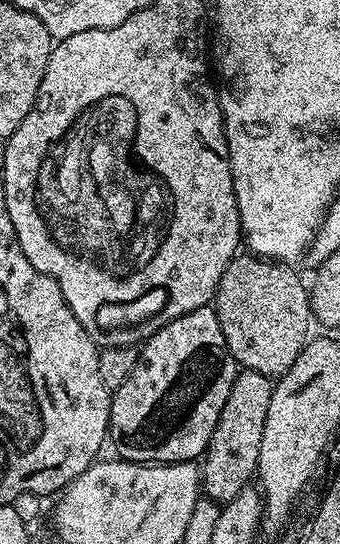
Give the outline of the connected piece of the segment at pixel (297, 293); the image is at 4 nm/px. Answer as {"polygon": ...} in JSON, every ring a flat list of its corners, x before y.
{"polygon":[[249,253,239,254,230,262,228,269,224,269,224,277,220,277,220,285,218,292,214,294,212,306,220,321,224,341,239,368,277,377,288,373,288,369,292,369,292,361,296,361,296,357,300,357,305,349,312,335,310,293,307,284,302,284,301,277,294,270,293,266,260,259]]}

